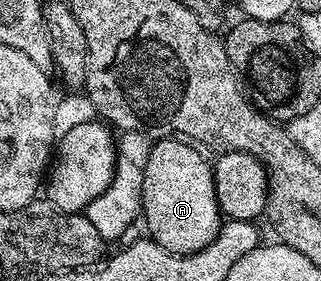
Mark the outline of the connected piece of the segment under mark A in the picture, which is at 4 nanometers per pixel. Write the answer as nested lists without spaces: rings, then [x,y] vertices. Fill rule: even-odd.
[[[173,136],[162,138],[165,139],[152,143],[149,160],[143,168],[141,218],[142,221],[145,220],[150,239],[159,246],[174,254],[195,254],[213,242],[223,223],[222,210],[216,200],[214,169],[210,161],[207,162],[192,143]]]

